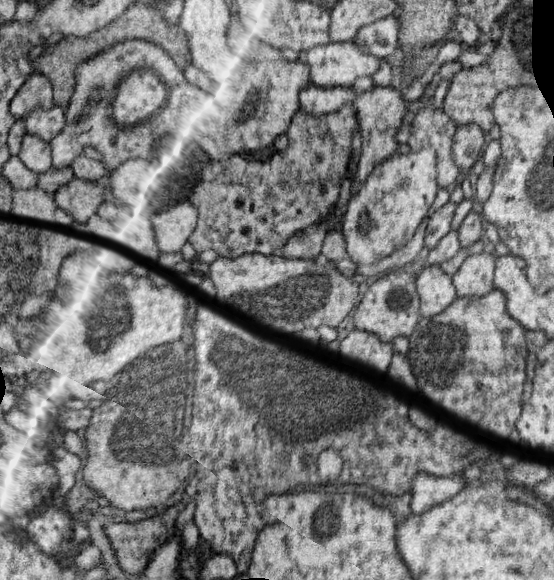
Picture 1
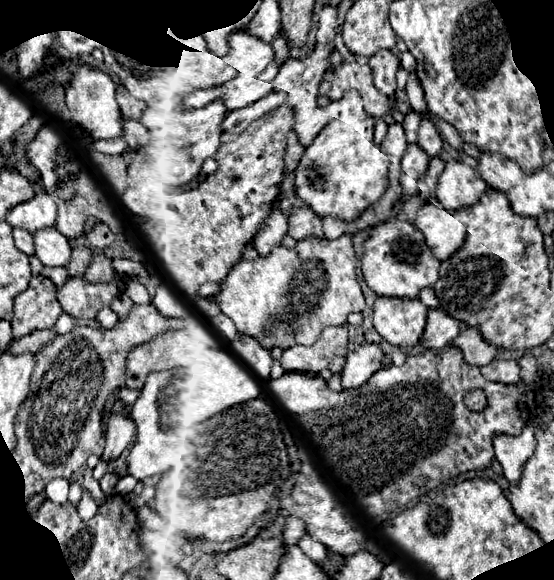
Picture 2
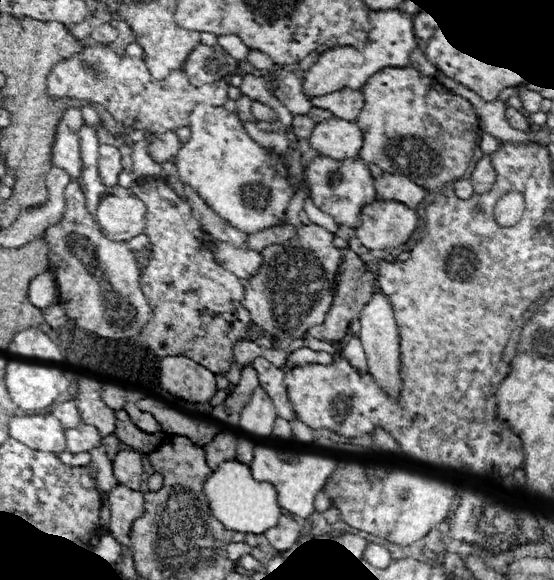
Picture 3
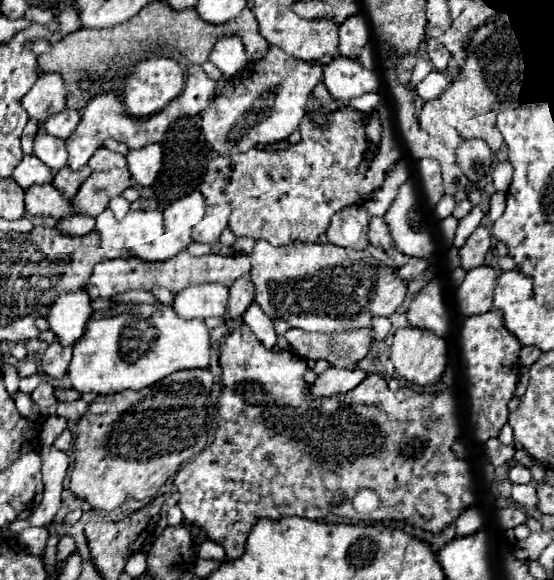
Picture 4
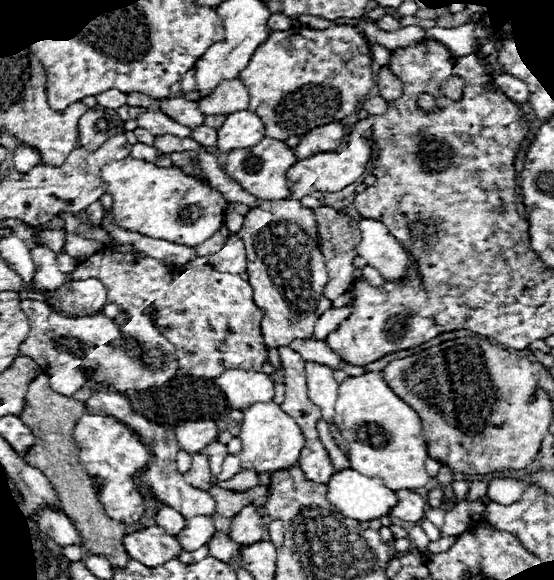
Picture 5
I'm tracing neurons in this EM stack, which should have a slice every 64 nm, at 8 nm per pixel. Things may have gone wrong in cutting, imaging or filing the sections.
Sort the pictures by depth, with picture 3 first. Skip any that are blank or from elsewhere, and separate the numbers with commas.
3, 5, 4, 1, 2

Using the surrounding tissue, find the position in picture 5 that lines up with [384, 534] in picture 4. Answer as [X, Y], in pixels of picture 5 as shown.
[526, 166]

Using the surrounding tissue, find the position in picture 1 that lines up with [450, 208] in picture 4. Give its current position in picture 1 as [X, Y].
[443, 198]

